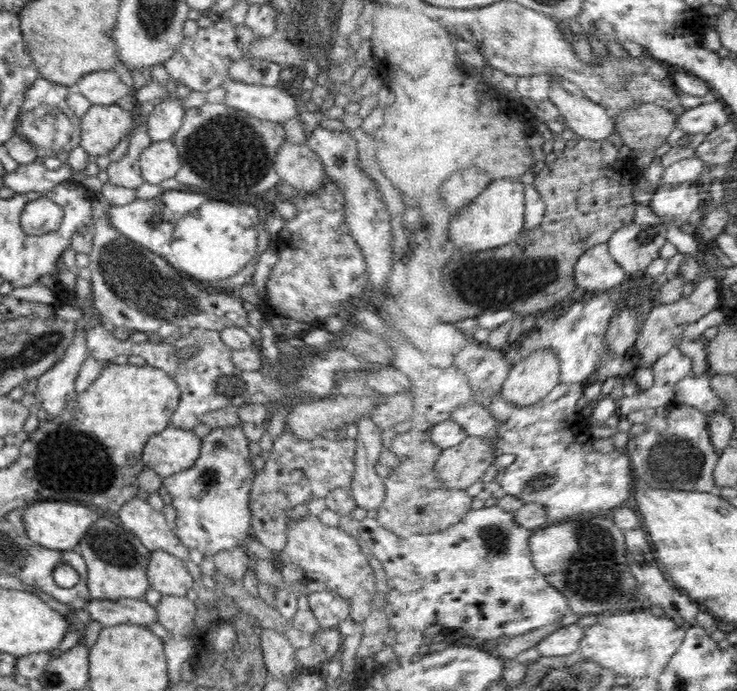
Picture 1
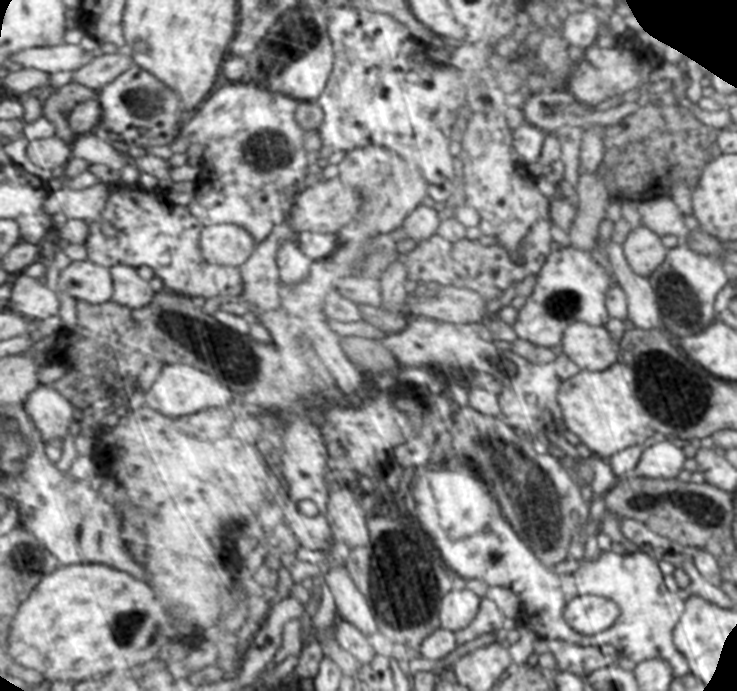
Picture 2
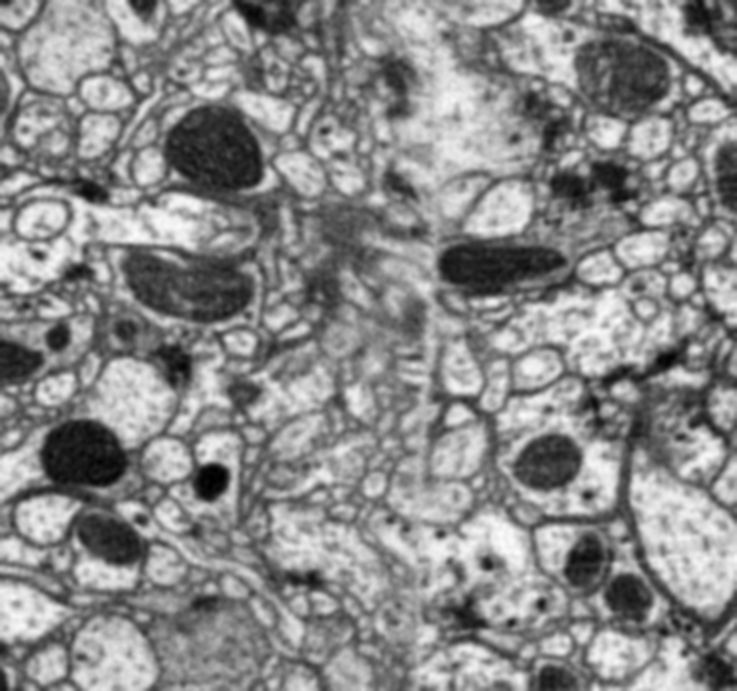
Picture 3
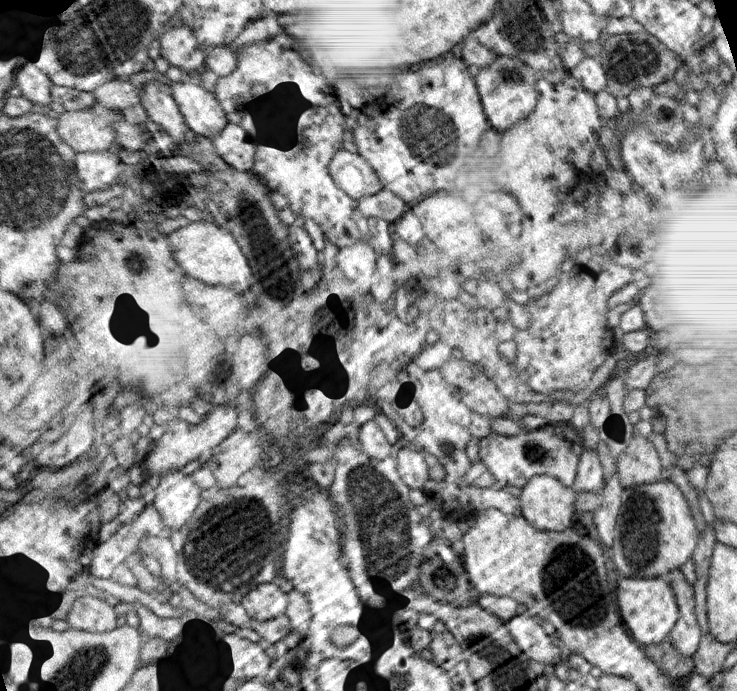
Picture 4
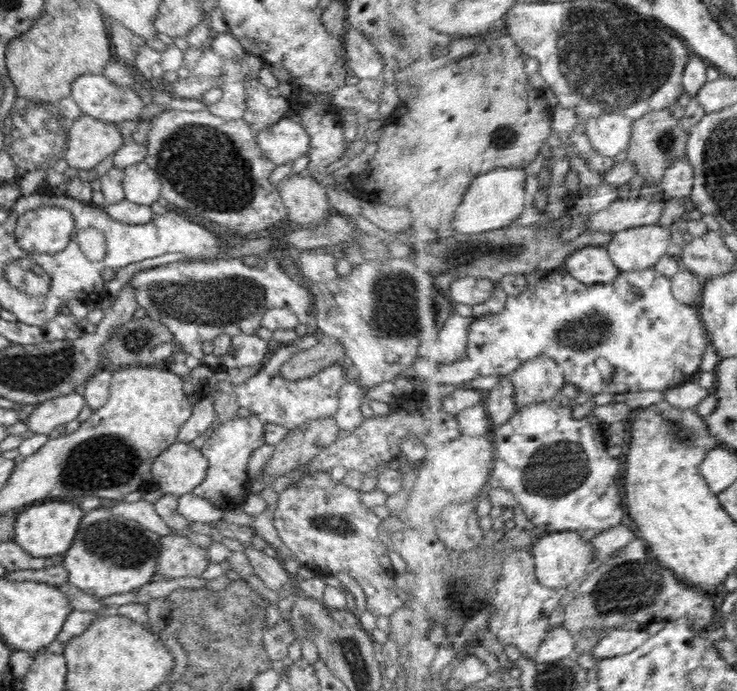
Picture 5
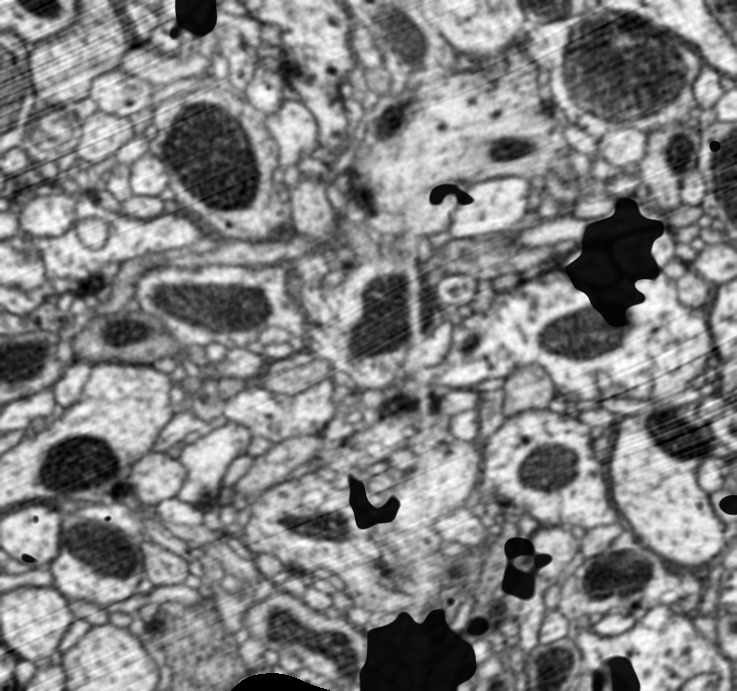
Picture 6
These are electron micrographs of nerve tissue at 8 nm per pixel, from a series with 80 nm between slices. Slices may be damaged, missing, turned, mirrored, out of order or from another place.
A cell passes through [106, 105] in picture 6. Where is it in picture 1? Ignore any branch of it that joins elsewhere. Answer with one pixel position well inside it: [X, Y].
[102, 88]

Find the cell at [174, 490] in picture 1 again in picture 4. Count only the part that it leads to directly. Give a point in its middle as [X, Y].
[553, 448]

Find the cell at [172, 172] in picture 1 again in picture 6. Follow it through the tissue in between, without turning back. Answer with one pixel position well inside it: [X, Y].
[149, 177]

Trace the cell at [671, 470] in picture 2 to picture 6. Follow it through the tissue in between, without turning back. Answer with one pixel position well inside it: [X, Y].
[17, 415]

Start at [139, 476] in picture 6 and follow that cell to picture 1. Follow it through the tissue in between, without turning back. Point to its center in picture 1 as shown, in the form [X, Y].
[172, 451]

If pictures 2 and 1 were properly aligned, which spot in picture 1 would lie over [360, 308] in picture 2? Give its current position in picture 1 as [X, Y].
[383, 394]

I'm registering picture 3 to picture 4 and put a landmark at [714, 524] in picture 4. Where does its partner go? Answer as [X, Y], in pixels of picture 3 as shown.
[88, 612]

